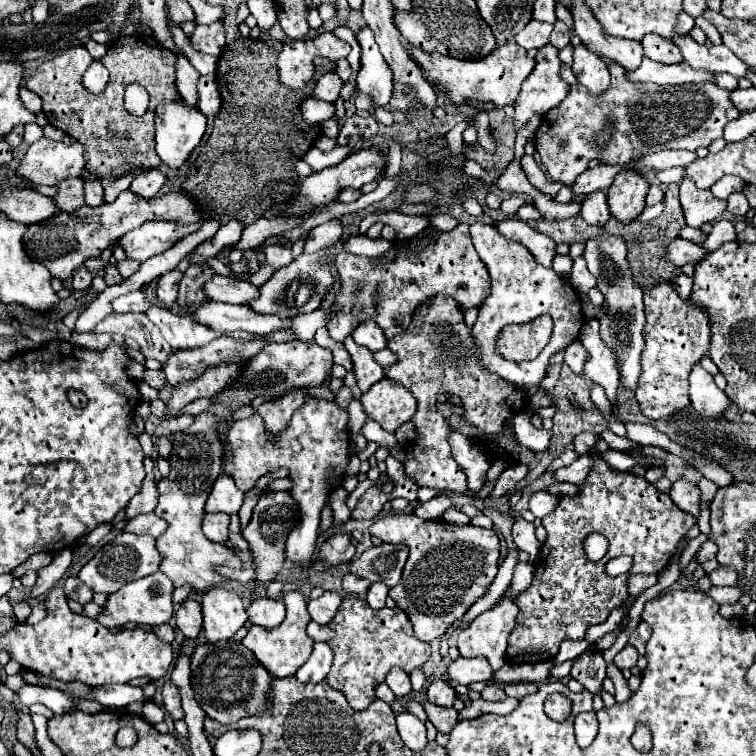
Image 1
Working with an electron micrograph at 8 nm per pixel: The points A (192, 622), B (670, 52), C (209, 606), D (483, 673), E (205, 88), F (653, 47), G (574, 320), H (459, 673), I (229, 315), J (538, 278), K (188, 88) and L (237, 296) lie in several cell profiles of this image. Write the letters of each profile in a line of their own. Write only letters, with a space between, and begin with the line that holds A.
A
B F
C
D H
E
G J
I
K
L

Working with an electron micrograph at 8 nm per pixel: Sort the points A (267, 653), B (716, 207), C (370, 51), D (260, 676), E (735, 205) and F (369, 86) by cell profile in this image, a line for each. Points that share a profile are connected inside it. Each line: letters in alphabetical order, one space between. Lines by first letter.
A
B
C F
D
E

